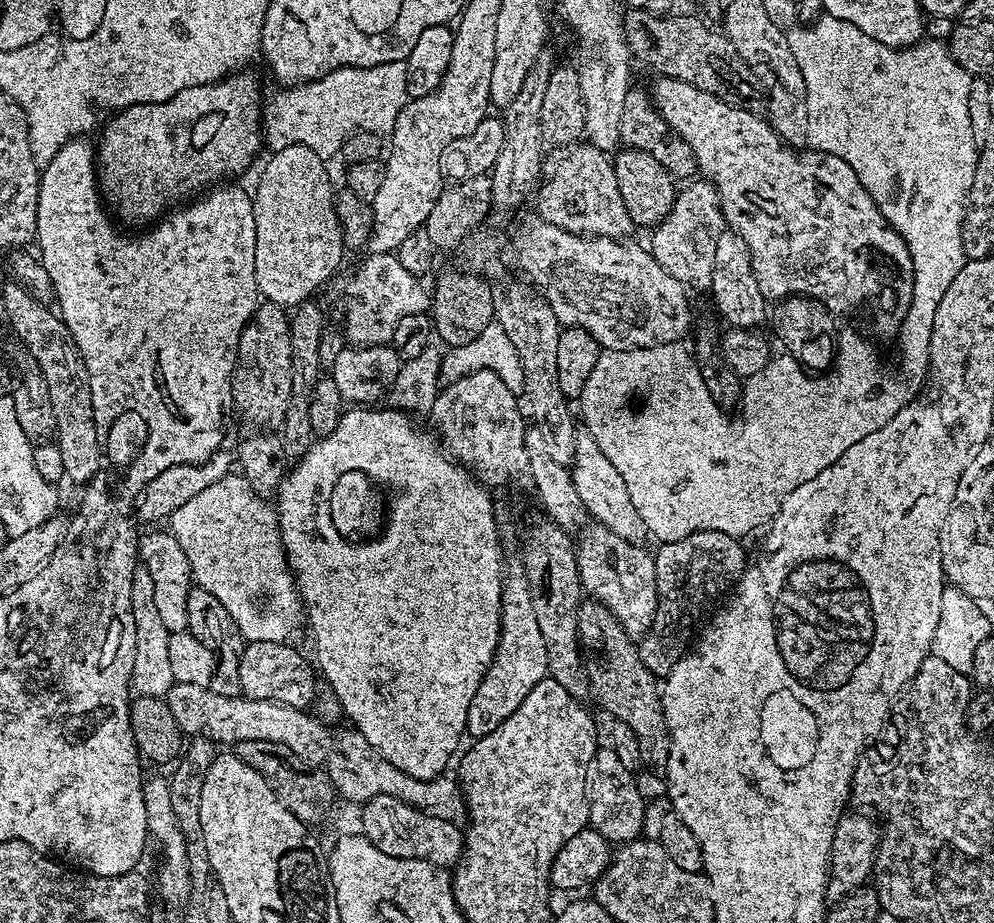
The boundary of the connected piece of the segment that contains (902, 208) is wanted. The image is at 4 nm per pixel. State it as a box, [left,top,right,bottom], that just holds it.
[787,14,978,394]

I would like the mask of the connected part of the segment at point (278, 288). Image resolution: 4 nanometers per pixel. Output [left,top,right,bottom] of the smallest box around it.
[252,148,346,310]

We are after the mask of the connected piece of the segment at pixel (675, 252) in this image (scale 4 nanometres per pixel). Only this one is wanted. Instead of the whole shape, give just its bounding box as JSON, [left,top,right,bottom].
[651,178,724,289]

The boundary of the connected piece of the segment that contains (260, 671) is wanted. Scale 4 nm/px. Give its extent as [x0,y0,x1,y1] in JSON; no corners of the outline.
[238,642,317,708]

